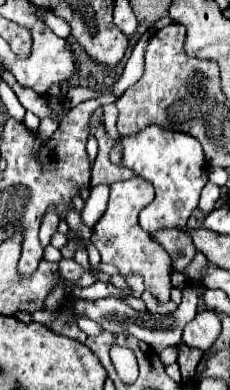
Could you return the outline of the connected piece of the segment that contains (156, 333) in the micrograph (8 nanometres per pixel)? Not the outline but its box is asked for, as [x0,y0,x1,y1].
[73,287,199,351]

